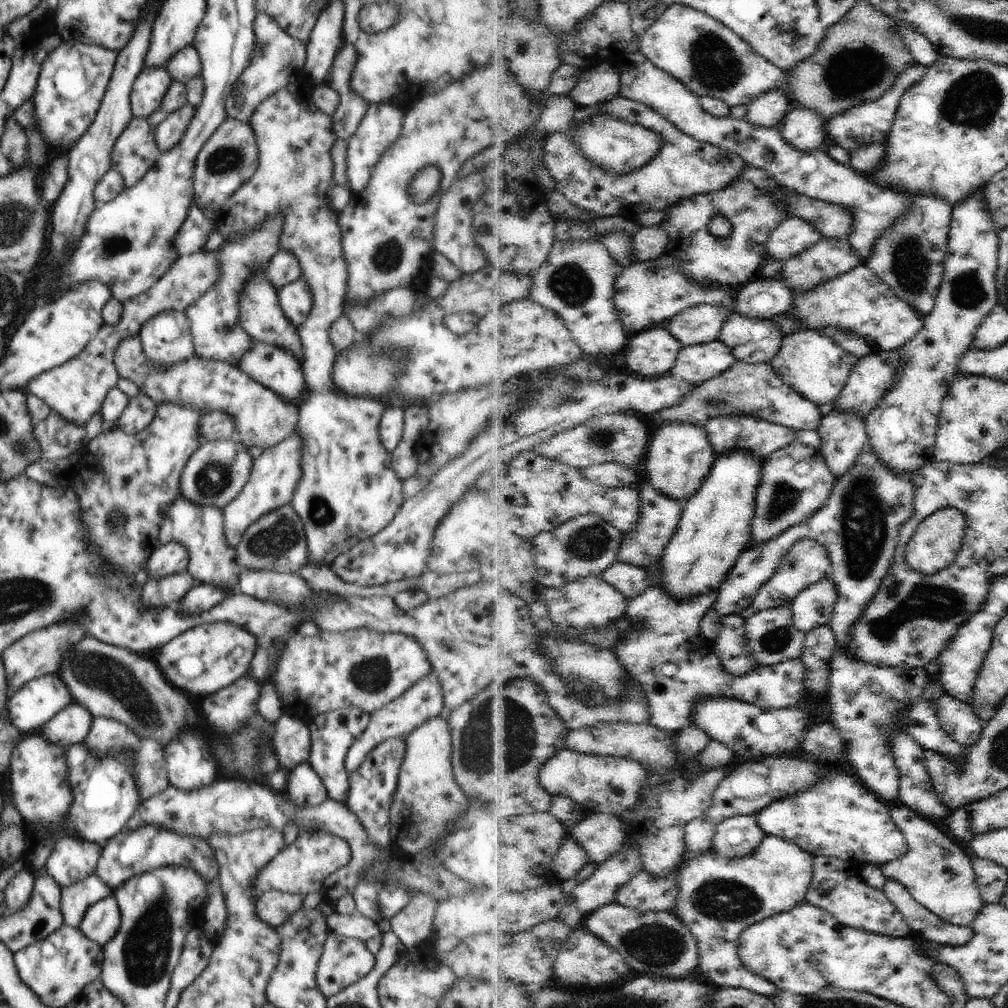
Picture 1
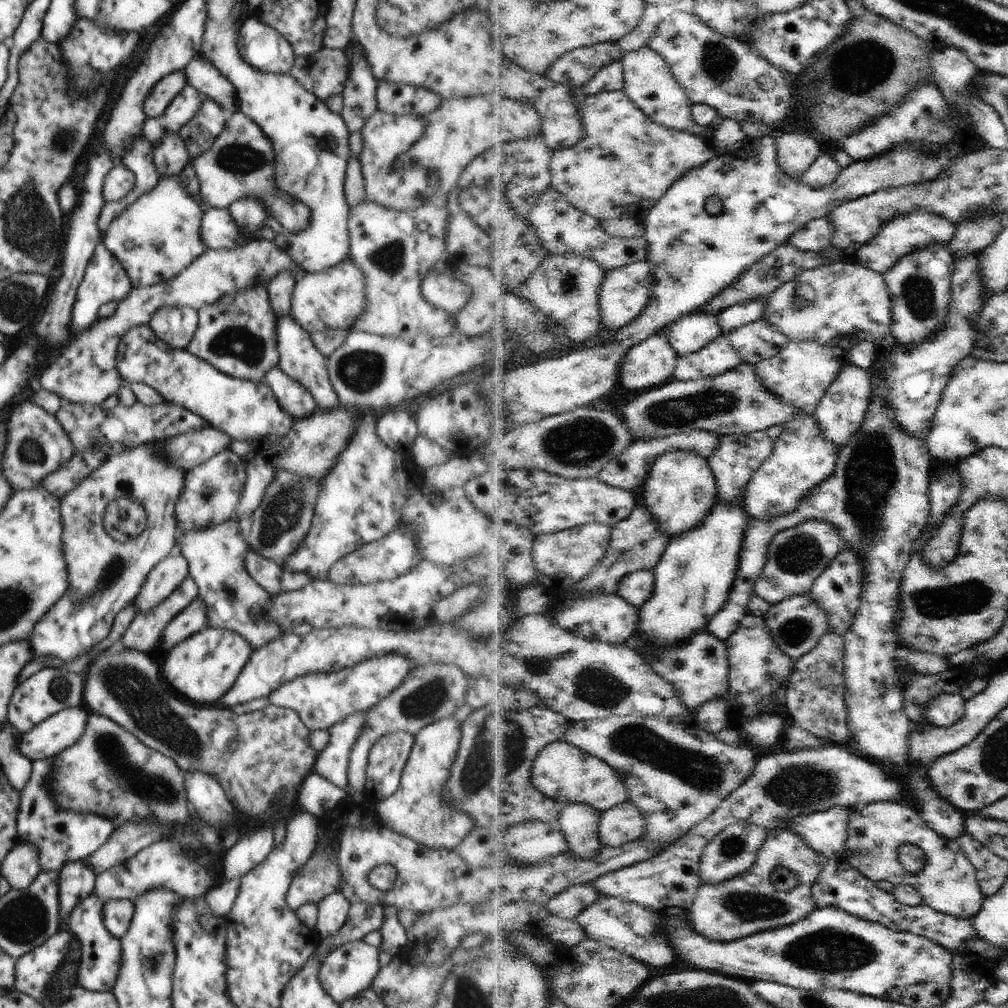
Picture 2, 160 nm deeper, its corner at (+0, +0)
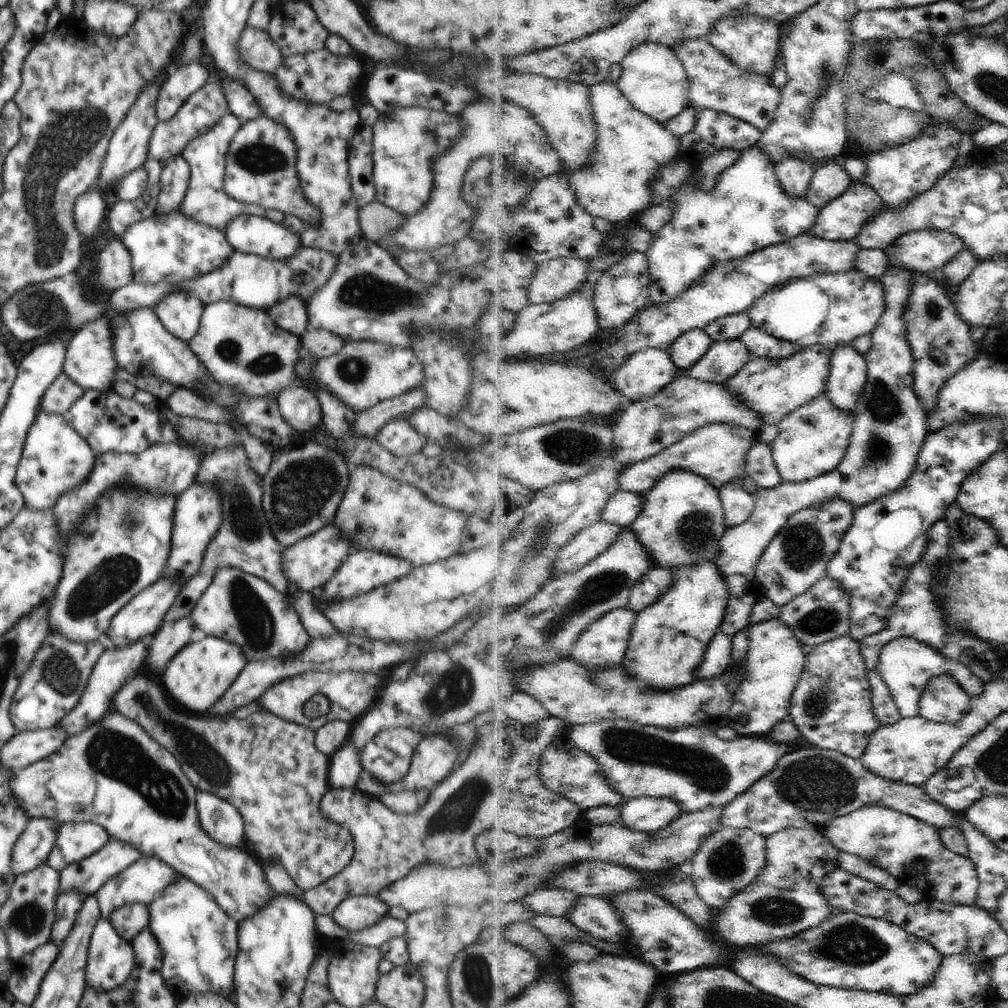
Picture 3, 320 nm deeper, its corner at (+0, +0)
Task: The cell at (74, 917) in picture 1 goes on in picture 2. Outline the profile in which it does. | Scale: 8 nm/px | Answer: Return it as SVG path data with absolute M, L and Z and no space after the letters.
M92 893L71 913L66 928L80 941L79 986L89 991L111 992L121 967L121 940L113 937L103 923L103 902Z

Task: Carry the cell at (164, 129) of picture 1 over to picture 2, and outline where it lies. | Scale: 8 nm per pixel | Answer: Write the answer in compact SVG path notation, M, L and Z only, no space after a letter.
M166 133L155 148L153 159L160 178L176 177L190 162L188 151L179 133Z

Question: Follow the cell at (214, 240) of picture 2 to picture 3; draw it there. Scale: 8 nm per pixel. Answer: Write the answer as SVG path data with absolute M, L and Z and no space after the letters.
M262 215L235 218L224 234L236 251L272 260L286 261L302 248L298 234Z

